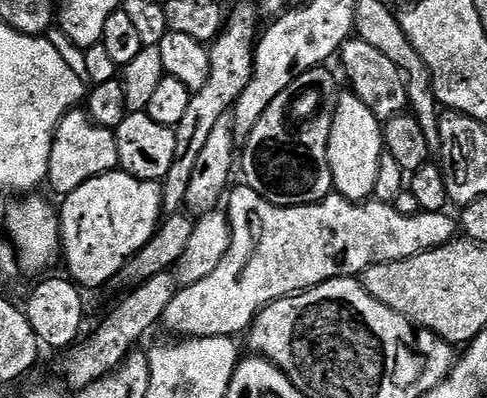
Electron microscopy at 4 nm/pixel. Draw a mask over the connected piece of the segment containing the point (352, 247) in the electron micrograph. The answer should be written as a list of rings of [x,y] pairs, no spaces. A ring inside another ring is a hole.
[[[245,184],[237,186],[225,198],[225,213],[231,221],[229,252],[225,252],[221,264],[217,264],[217,268],[213,268],[205,280],[176,289],[172,302],[164,312],[162,325],[167,325],[175,333],[172,335],[180,339],[242,335],[250,330],[251,321],[270,302],[288,298],[290,294],[300,294],[302,290],[313,288],[330,278],[355,278],[378,262],[396,262],[426,250],[436,250],[446,242],[454,242],[457,237],[456,219],[454,222],[447,212],[402,214],[395,210],[394,205],[386,202],[351,202],[334,192],[322,202],[308,206],[275,206],[253,192],[253,188]]]

